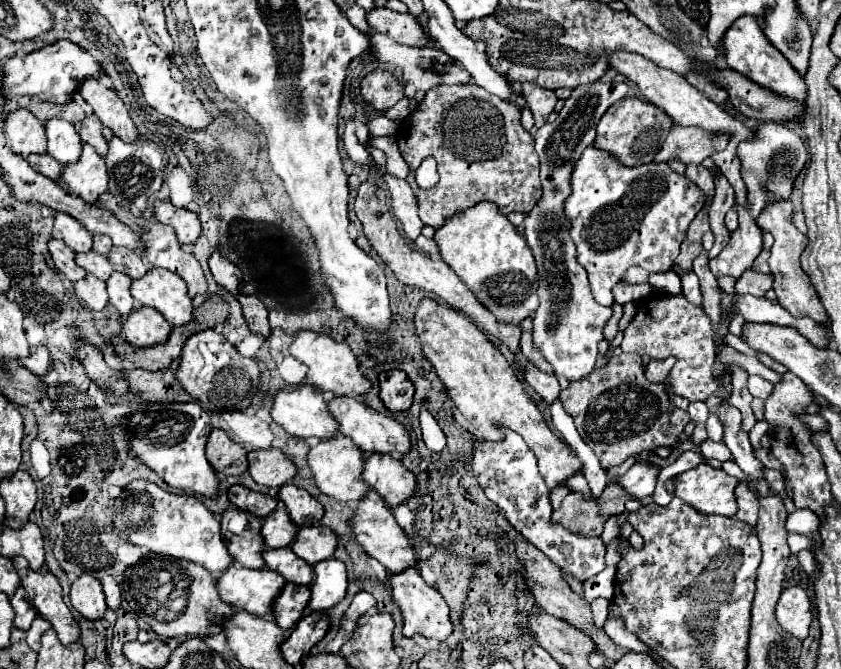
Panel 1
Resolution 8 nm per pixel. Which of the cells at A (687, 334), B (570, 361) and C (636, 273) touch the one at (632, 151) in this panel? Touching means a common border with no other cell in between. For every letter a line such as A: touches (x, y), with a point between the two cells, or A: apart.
A: apart
B: touches (605, 112)
C: apart

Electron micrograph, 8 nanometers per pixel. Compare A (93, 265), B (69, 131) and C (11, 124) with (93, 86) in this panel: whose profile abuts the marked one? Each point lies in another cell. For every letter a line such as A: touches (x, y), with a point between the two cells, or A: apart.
A: apart
B: apart
C: apart

